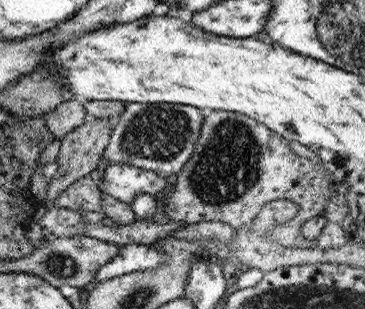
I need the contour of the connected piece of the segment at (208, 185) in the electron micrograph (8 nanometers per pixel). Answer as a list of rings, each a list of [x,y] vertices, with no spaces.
[[[226,110],[205,111],[193,152],[177,175],[173,188],[167,190],[167,196],[158,198],[158,212],[175,222],[189,224],[220,220],[238,229],[248,225],[265,203],[273,199],[289,200],[298,206],[298,211],[293,218],[272,228],[271,240],[283,248],[294,247],[304,251],[316,248],[315,238],[306,239],[300,231],[300,225],[314,216],[323,214],[324,206],[333,195],[330,188],[332,176],[323,164],[311,163],[309,159],[296,155],[287,144],[288,141],[276,132],[244,114]]]

